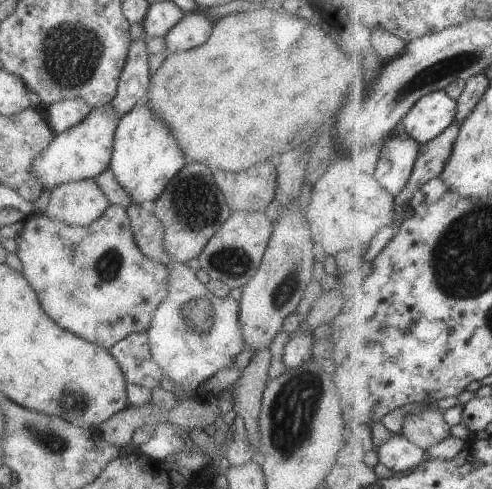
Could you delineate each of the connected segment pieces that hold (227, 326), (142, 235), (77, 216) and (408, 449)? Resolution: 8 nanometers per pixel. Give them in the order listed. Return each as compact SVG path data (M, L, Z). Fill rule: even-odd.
M174 263L169 268L167 294L163 302L160 302L153 311L145 334L155 364L162 370L164 376L175 384L175 390L181 392L181 396L176 396L179 401L187 399L191 392L197 396L195 395L197 386L201 386L218 370L233 367L233 358L244 349L239 330L238 302L230 296L225 298L213 296L195 277L195 271L187 268L183 263ZM195 298L207 298L211 302L213 326L209 332L197 332L189 328L181 316L183 304Z
M126 206L125 212L130 220L133 240L137 248L147 258L163 265L169 264L169 256L163 250L163 226L150 211L149 206Z
M93 178L73 180L50 190L47 206L38 214L55 218L67 226L87 226L109 206Z
M396 434L385 444L378 444L372 461L384 465L395 472L405 472L421 464L427 458L426 450L407 440L402 434Z

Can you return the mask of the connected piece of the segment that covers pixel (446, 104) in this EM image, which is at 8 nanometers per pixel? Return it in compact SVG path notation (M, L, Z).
M441 89L423 96L402 120L406 132L418 143L425 144L437 138L455 122L458 101Z

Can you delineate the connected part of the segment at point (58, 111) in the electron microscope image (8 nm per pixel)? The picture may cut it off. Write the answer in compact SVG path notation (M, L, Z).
M81 98L61 100L48 105L45 109L47 124L55 135L75 126L75 123L81 122L91 112L91 106Z

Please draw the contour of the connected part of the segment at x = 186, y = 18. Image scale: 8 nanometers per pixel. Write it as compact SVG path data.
M199 9L185 13L164 36L167 54L185 52L201 46L209 38L213 25L213 21L208 16L199 14Z

